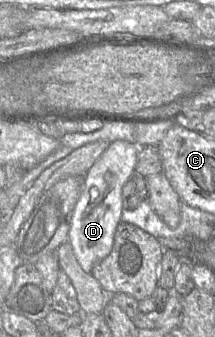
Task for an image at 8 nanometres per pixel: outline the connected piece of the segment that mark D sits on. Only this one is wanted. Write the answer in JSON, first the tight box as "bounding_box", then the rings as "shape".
{"bounding_box":[67,142,139,273],"shape":[[[111,142],[83,176],[82,191],[73,211],[67,241],[86,273],[91,273],[93,267],[112,250],[116,228],[122,222],[122,187],[135,173],[138,152],[139,146],[135,143]]]}

